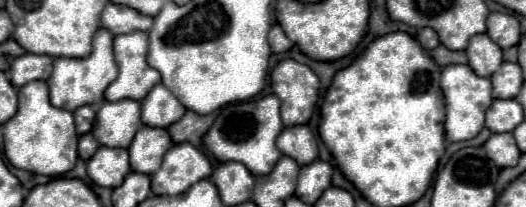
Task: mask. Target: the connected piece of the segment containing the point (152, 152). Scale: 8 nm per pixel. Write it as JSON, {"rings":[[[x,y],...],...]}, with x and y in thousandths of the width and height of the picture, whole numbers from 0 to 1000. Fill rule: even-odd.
{"rings":[[[272,609],[249,705],[245,705],[245,773],[249,821],[268,841],[291,841],[306,802],[314,734],[325,715],[325,657],[314,618],[283,618]]]}

